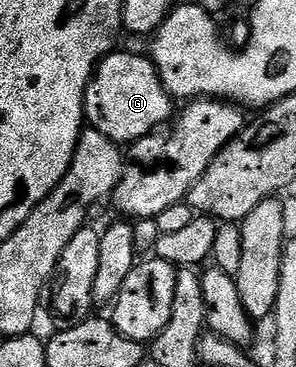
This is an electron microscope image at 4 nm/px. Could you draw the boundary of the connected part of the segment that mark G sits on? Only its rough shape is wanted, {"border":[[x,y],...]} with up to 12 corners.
{"border":[[106,55],[84,89],[87,125],[117,144],[173,117],[151,57]]}

